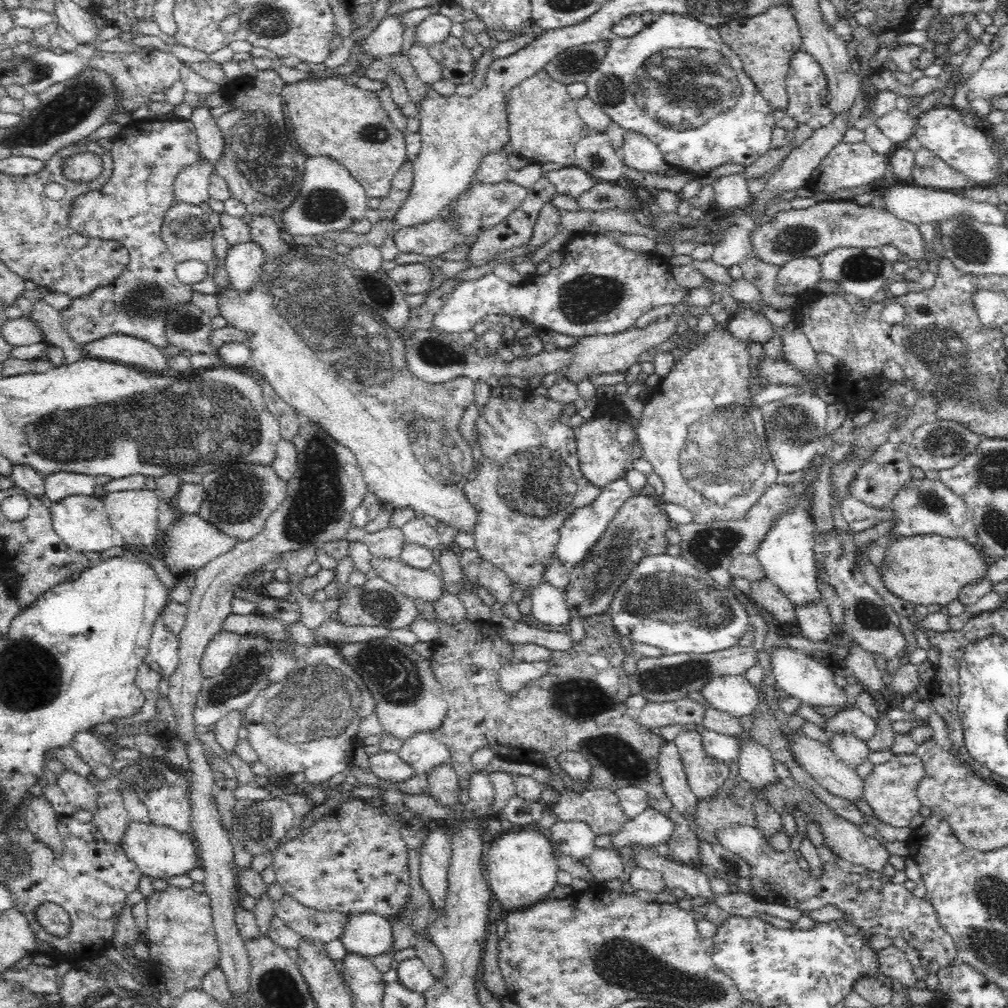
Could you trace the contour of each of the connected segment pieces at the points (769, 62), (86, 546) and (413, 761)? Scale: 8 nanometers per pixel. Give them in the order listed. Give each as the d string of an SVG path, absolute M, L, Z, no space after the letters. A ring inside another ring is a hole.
M776 3L768 8L765 13L753 17L737 18L718 26L720 36L724 42L742 59L743 68L748 77L756 84L762 97L776 110L786 110L788 92L786 78L789 71L790 61L793 54L801 49L803 38L801 30L792 8L788 5Z
M70 495L52 503L49 513L56 534L69 548L96 556L113 547L125 545L122 535L113 527L103 499L96 495Z
M416 733L397 752L400 758L416 769L416 774L428 774L435 766L449 763L450 752L446 745L431 733Z

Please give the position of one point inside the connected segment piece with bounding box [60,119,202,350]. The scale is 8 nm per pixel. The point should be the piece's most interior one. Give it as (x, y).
(129, 208)

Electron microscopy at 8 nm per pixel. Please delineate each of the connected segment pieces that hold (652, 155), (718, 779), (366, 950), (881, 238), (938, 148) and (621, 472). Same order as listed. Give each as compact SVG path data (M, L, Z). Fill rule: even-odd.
M627 132L620 154L627 168L664 175L671 169L657 146L638 132Z
M681 730L673 739L680 751L686 778L698 799L709 799L730 776L730 768L706 754L702 735L695 730Z
M376 913L348 915L339 940L347 954L370 958L386 954L393 943L391 922Z
M852 200L821 201L806 210L786 210L778 212L771 222L762 226L750 229L750 242L752 243L753 254L756 258L768 264L782 266L794 257L818 257L837 249L838 247L876 247L881 248L890 244L898 248L900 254L907 254L909 258L922 260L926 257L924 238L920 233L919 226L906 222L894 216L884 208L872 208L869 205L860 206Z
M935 106L916 118L914 135L922 147L930 150L954 170L969 178L971 185L995 187L998 181L1000 158L992 147L990 136L976 127L966 126L962 121L964 112L954 106Z
M630 414L626 416L594 416L590 417L587 422L574 429L574 434L577 442L577 455L580 461L580 470L582 476L594 486L598 488L604 488L608 483L611 483L618 477L624 477L625 474L634 469L632 462L636 458L643 457L643 450L641 444L636 438L634 444L620 444L616 440L616 429L626 419L630 420L630 425L634 429L638 426L638 421L633 419Z

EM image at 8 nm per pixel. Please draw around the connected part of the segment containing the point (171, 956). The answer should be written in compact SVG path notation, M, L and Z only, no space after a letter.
M168 885L162 891L154 891L154 894L147 898L147 927L144 933L148 944L145 953L154 966L156 974L163 976L162 981L165 982L167 990L175 1000L178 1000L187 990L201 989L201 978L219 965L220 951L210 898L203 892L198 893L190 888L180 889L173 885Z

